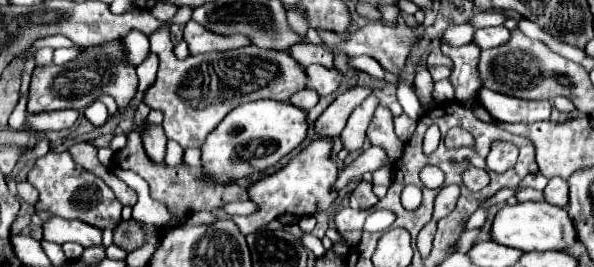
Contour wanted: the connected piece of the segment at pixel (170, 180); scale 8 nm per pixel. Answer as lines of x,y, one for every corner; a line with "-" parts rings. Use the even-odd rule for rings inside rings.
136,131
128,133
128,145
115,153
113,162
118,167
130,169
130,171
138,173
142,179
146,179
146,183
150,185
152,199
164,201
168,205
168,209
174,211
174,213
188,215
188,213
194,213
194,211
210,211
210,213
218,215
220,219
226,219
226,215
220,211
220,207
224,203
230,203
230,201
248,201
246,189
242,189
234,181
232,183
218,183
216,185
216,183
210,183
210,181
202,179
202,175
200,175
202,169
194,169
194,167
188,167
188,165
182,165
180,169
172,169
168,165
152,165
152,161
148,161
148,157
144,153
142,137

